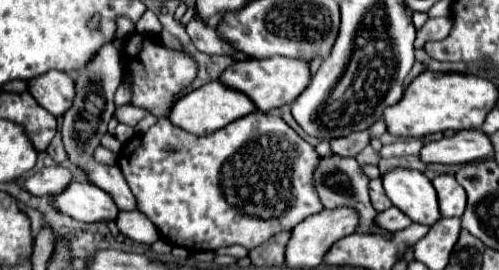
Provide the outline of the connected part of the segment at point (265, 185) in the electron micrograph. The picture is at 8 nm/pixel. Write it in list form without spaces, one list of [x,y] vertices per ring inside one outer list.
[[[260,111],[240,117],[204,137],[184,133],[168,119],[158,119],[144,135],[134,135],[124,143],[118,155],[118,165],[138,199],[138,209],[158,227],[168,243],[190,251],[214,251],[230,245],[242,245],[250,251],[274,233],[290,231],[306,217],[320,213],[322,201],[318,201],[318,191],[314,189],[318,161],[320,155],[316,149],[284,119]]]

